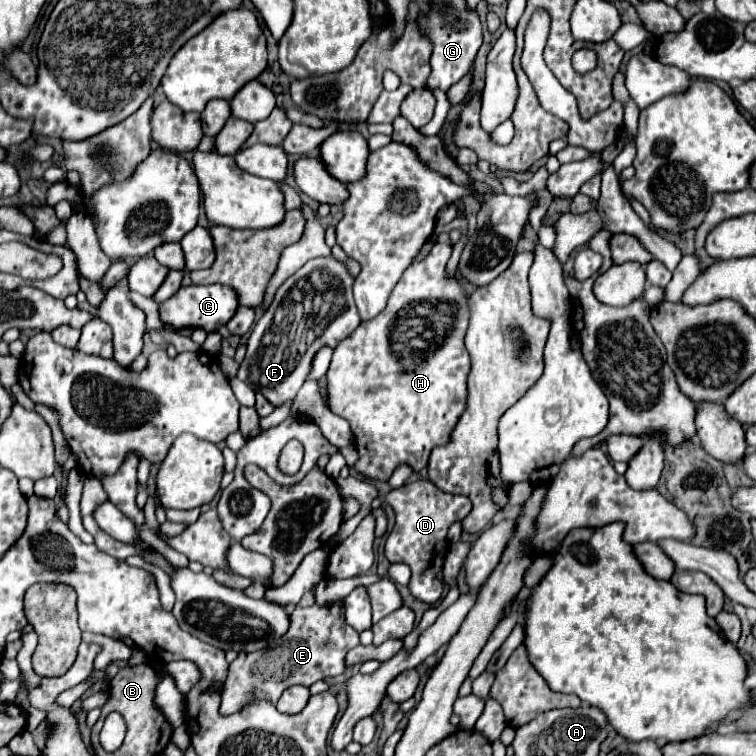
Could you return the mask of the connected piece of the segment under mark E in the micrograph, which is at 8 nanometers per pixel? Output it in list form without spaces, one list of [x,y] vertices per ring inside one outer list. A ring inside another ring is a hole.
[[[342,602],[332,604],[312,604],[308,608],[296,606],[290,616],[290,630],[276,646],[258,652],[240,652],[240,656],[230,664],[230,674],[224,684],[220,714],[230,716],[248,704],[252,698],[264,698],[276,702],[280,694],[294,684],[312,686],[318,680],[340,676],[346,670],[346,654],[360,644],[358,632],[348,626],[344,618]]]

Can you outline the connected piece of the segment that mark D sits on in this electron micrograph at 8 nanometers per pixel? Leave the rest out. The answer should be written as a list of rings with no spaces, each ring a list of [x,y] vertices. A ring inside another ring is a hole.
[[[430,480],[404,484],[388,494],[388,504],[396,512],[394,530],[386,542],[386,558],[390,562],[406,562],[412,568],[408,590],[424,604],[436,604],[444,596],[444,560],[448,554],[448,528],[452,522],[470,514],[472,502],[466,496],[454,496],[438,490]]]

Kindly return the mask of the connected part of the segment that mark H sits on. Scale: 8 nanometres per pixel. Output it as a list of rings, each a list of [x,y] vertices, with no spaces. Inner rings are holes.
[[[434,244],[424,260],[414,262],[404,272],[394,286],[386,308],[376,318],[360,322],[358,330],[334,348],[332,364],[324,378],[328,386],[328,404],[334,414],[350,422],[360,454],[356,470],[370,478],[388,480],[402,462],[408,462],[414,472],[426,468],[432,448],[450,440],[450,432],[466,408],[466,378],[470,372],[470,356],[464,346],[468,298],[456,278],[446,278],[446,262],[450,254],[450,244]]]

